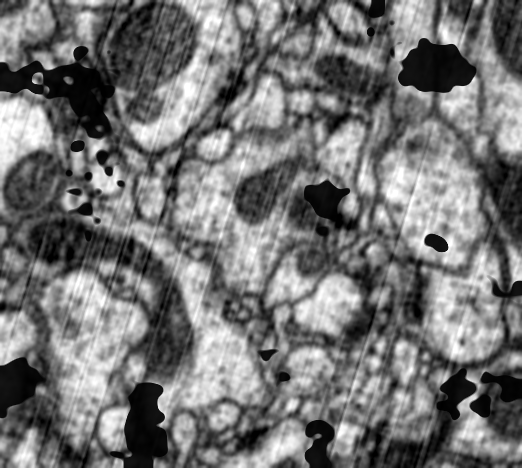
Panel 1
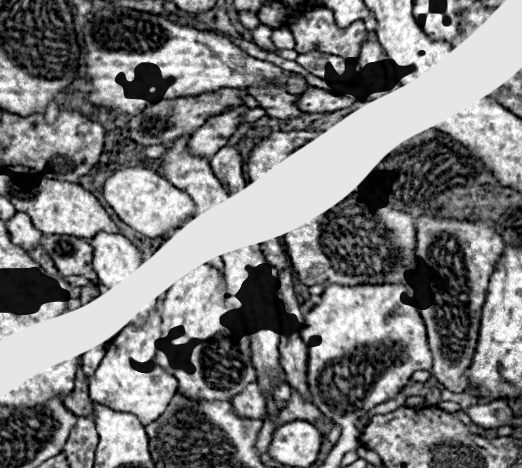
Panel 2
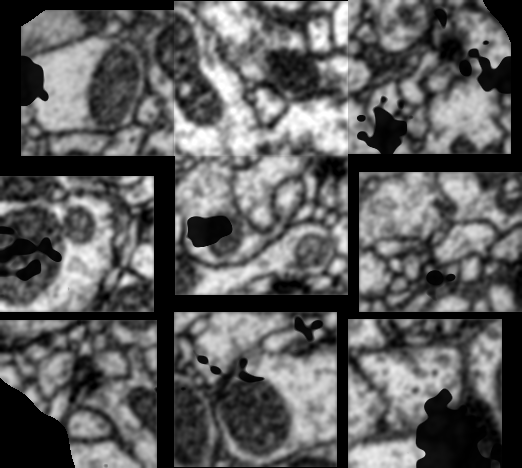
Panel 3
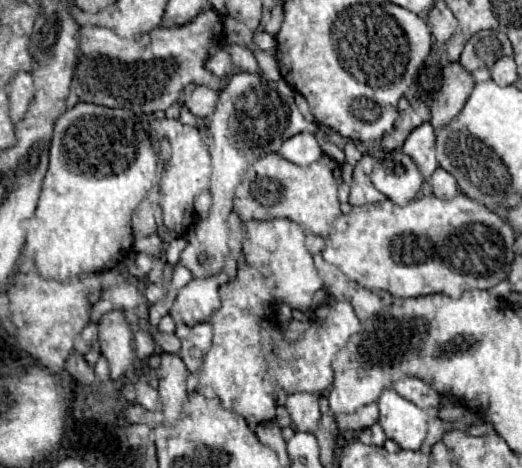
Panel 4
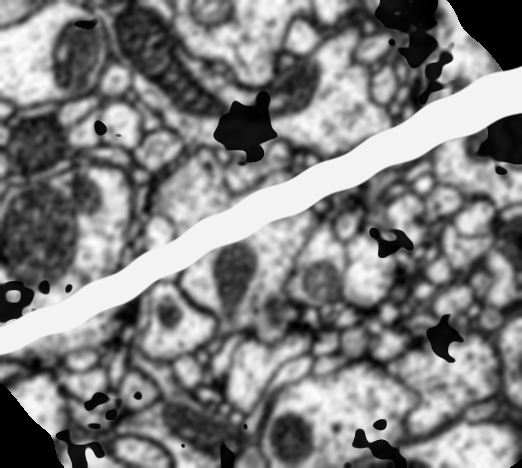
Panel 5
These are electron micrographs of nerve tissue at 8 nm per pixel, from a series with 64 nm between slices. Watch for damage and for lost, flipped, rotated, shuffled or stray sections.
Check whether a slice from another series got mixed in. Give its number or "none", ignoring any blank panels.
2

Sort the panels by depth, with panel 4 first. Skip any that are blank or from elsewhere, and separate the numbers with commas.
4, 3, 5, 1

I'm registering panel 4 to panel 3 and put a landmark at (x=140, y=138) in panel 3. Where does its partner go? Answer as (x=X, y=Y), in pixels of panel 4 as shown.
(x=424, y=165)

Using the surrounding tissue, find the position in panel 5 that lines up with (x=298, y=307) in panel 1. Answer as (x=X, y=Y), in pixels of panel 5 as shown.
(x=351, y=243)

